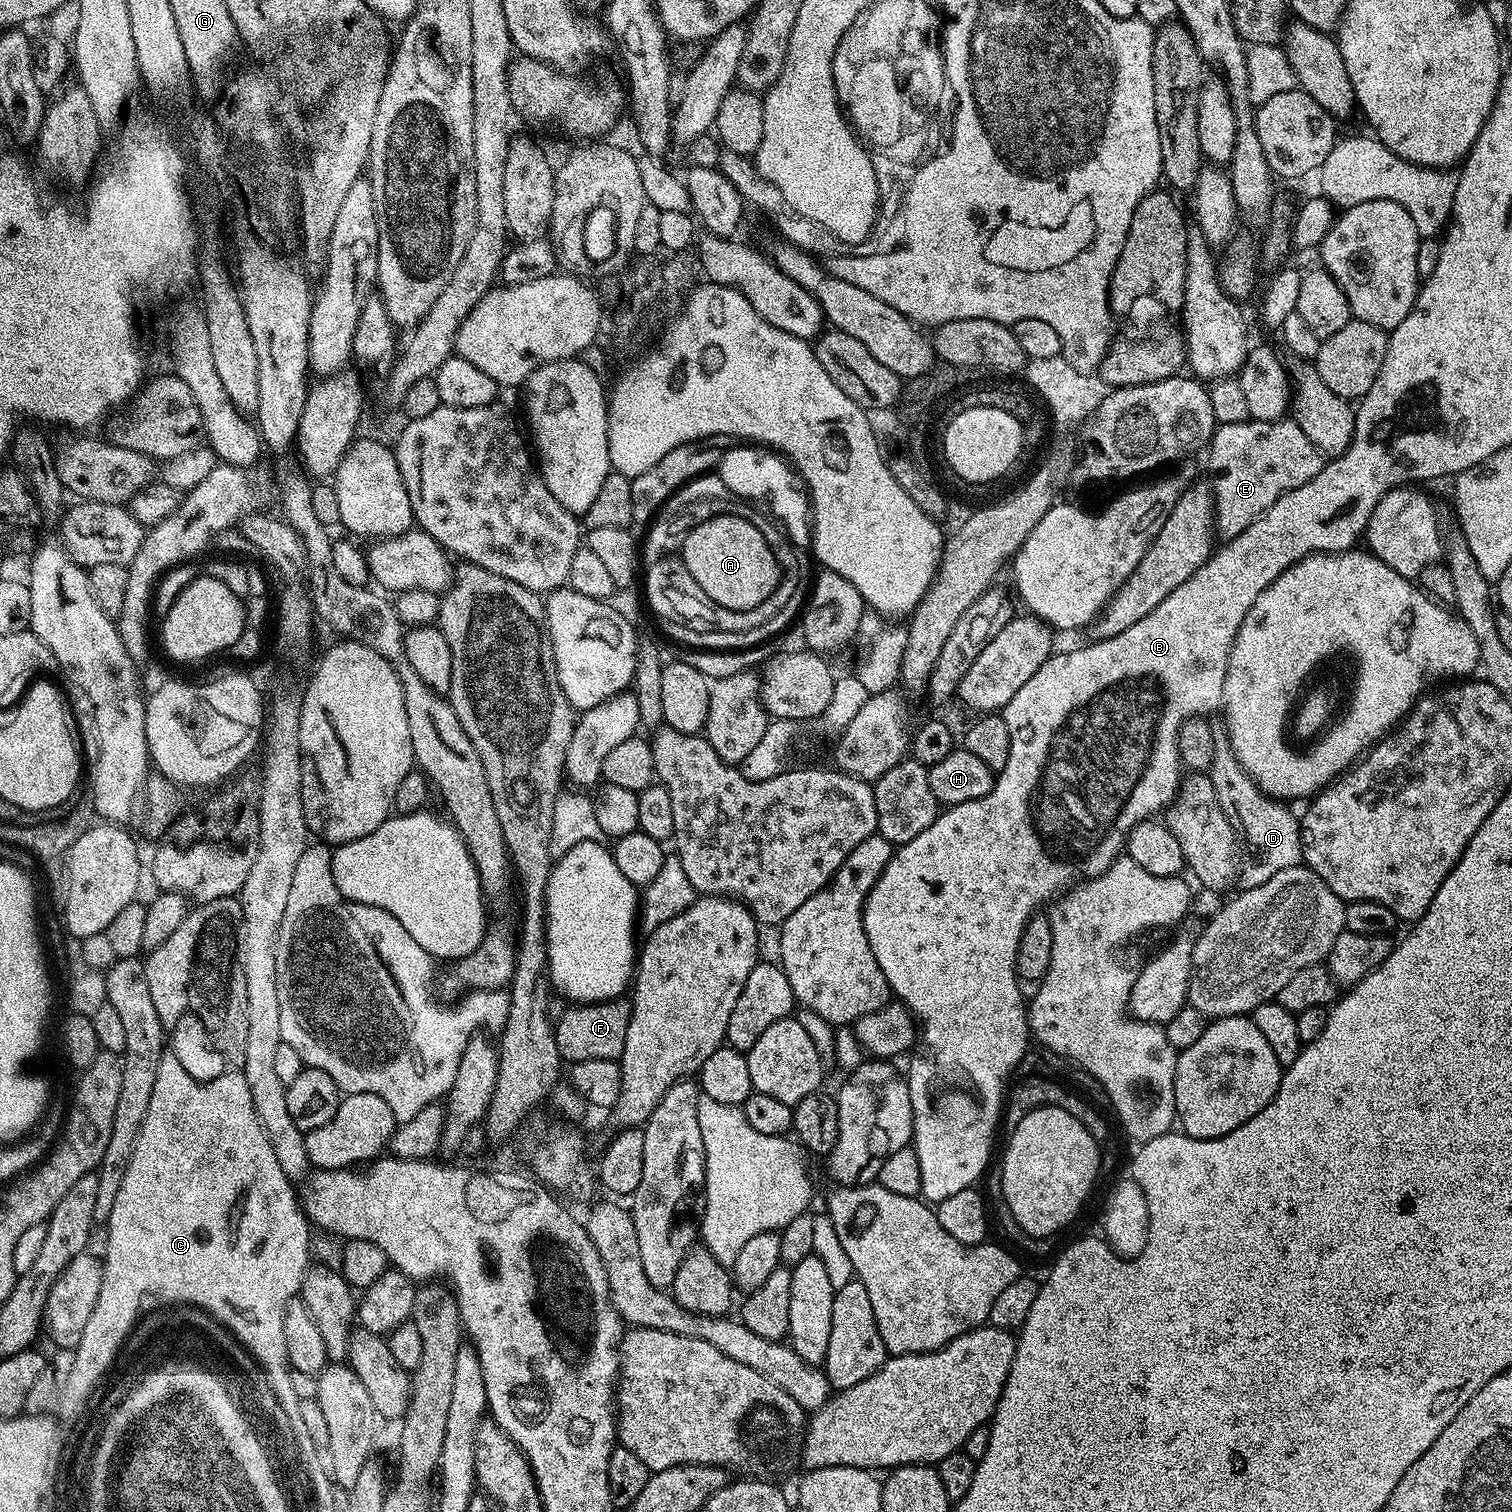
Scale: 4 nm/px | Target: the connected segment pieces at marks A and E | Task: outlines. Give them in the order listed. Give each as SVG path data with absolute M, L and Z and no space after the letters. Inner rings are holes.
M715 516L702 522L702 526L694 526L686 534L682 559L694 582L726 610L750 610L766 602L780 581L780 563L774 550L770 550L760 531L741 516Z
M1250 418L1246 422L1219 425L1207 445L1207 452L1208 468L1212 471L1210 487L1216 503L1215 531L1219 535L1221 532L1225 541L1242 534L1242 530L1266 514L1282 494L1290 494L1290 490L1298 490L1298 486L1310 482L1326 463L1314 442L1310 442L1290 418Z

